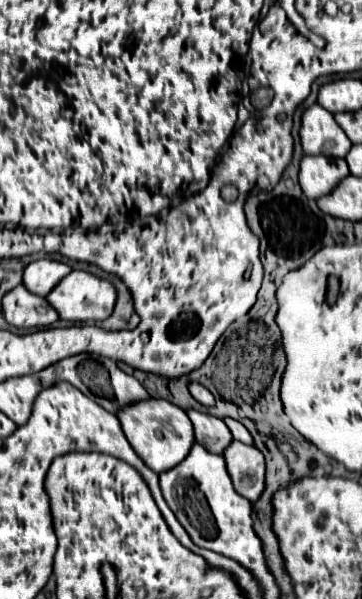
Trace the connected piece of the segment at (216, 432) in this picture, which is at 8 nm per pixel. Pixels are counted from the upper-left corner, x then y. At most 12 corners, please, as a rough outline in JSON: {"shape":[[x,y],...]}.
{"shape":[[187,411],[197,443],[215,455],[233,441],[213,415]]}

